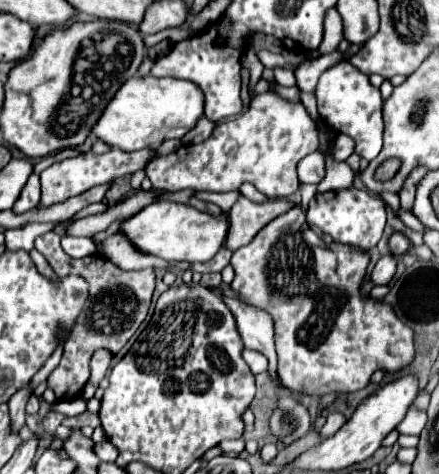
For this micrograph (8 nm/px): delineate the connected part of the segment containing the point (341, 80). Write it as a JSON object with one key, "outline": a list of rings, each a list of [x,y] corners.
{"outline":[[[341,61],[329,69],[325,69],[319,77],[319,85],[315,89],[317,107],[323,123],[333,133],[349,135],[357,145],[357,155],[361,157],[377,157],[381,151],[381,135],[383,135],[383,119],[381,105],[383,97],[377,87],[373,87],[359,69],[355,69],[349,61]]]}

